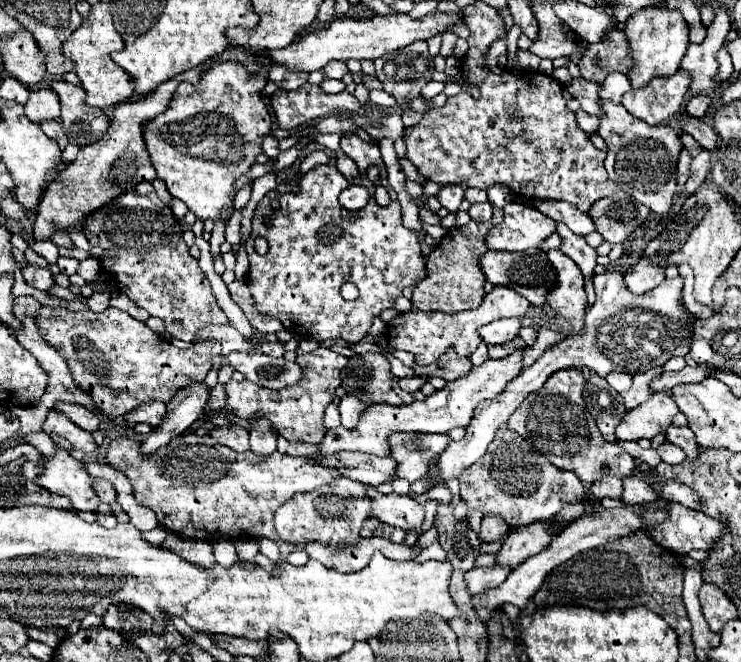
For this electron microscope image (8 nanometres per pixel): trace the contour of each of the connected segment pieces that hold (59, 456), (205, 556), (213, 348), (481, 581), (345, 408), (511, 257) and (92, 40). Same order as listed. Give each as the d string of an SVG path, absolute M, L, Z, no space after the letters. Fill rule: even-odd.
M56 448L54 454L42 456L42 464L26 462L22 470L34 484L54 494L68 496L76 510L96 512L100 500L92 490L94 478L86 472L86 466L64 448Z
M168 534L160 546L170 548L172 552L180 552L180 556L184 560L190 560L190 564L198 564L202 568L212 568L216 564L210 542L188 540L188 538L182 538L176 534Z
M42 306L36 318L36 324L38 324L40 336L50 346L54 346L58 354L66 360L70 374L74 378L74 384L78 384L78 388L82 388L84 392L92 394L94 404L98 404L98 410L104 412L106 420L112 420L114 416L124 416L146 402L158 400L168 404L178 390L194 382L202 382L212 368L212 360L222 354L220 342L196 342L190 348L180 350L160 334L152 332L144 322L134 320L130 314L118 308L108 308L96 314L96 312L72 312L66 308Z
M472 568L472 572L466 572L466 588L470 588L470 594L486 592L494 586L500 586L506 576L510 574L510 568Z
M346 394L344 398L340 398L338 408L340 408L340 416L342 416L342 426L352 430L352 428L356 428L362 412L366 410L366 404L362 404L362 400Z
M488 250L486 254L480 256L480 268L490 284L508 286L516 290L520 296L528 298L536 306L546 304L546 292L556 284L556 272L542 250L530 250L530 252L492 252Z
M94 4L90 8L90 14L84 18L84 22L72 32L72 36L62 44L62 54L70 58L76 64L76 76L80 78L84 90L86 90L86 104L96 108L110 108L124 100L128 100L134 92L134 84L130 82L130 76L110 58L114 50L122 50L124 42L120 34L114 30L112 14L108 4Z

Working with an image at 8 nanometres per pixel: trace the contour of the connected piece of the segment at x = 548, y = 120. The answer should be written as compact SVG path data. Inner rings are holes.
M474 2L464 10L466 26L470 28L472 36L468 38L468 52L462 60L462 76L480 88L480 98L472 98L468 92L448 98L442 108L430 110L424 120L410 128L404 136L408 160L418 168L418 172L432 182L438 184L466 184L480 190L488 190L494 184L502 184L510 188L514 194L542 200L566 200L574 204L578 210L588 212L592 202L610 196L618 190L618 186L606 176L604 170L604 152L598 150L586 132L576 122L574 112L566 110L566 100L562 96L562 86L552 76L540 72L508 72L494 74L484 66L484 56L488 46L504 36L504 22L494 8L486 2Z

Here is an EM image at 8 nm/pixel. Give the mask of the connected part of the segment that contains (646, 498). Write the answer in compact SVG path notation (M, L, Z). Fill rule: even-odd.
M626 478L624 480L624 490L622 490L622 502L624 504L646 504L656 500L656 494L652 492L650 484L646 480L638 480L638 478Z

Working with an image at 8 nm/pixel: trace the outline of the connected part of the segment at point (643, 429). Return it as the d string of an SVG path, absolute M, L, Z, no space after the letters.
M652 394L644 404L622 418L622 422L616 426L616 438L634 442L640 438L652 440L672 424L674 414L678 414L678 408L668 394Z

